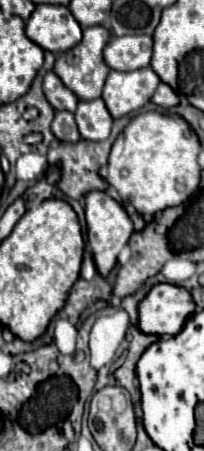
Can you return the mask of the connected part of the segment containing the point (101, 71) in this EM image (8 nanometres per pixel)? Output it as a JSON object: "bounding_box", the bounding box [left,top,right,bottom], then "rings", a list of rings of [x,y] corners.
{"bounding_box":[53,25,111,101],"rings":[[[103,25],[87,27],[87,29],[83,29],[83,41],[81,41],[79,45],[75,45],[73,49],[59,53],[59,57],[57,57],[57,61],[55,61],[53,71],[61,77],[61,81],[63,81],[81,101],[89,101],[89,99],[101,97],[105,79],[107,79],[107,75],[109,75],[109,65],[107,65],[105,59],[103,59],[103,49],[105,49],[109,37],[111,37],[111,31],[105,29]]]}

